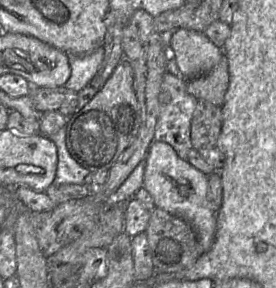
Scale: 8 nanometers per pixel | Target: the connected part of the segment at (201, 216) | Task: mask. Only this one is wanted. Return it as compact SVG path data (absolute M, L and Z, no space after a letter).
M153 142L145 158L143 187L153 197L155 206L187 221L195 230L202 253L213 245L217 211L208 199L208 176L181 159L167 143Z

